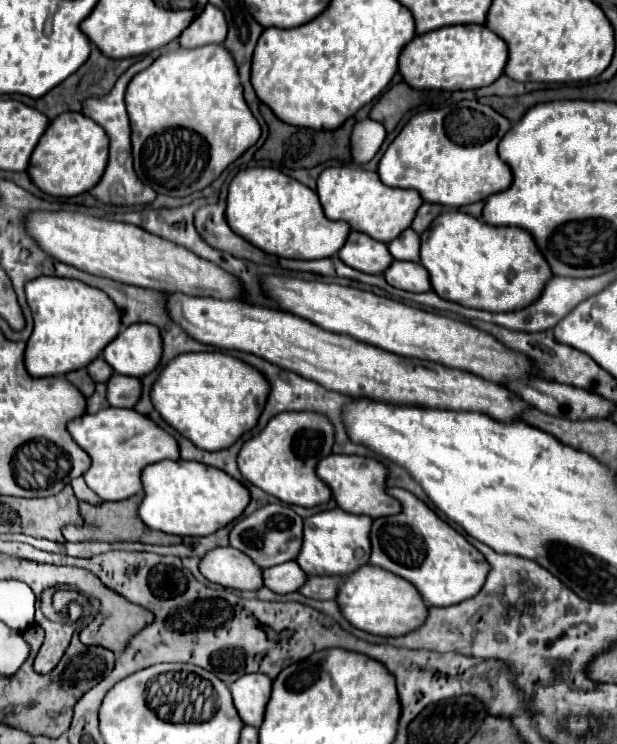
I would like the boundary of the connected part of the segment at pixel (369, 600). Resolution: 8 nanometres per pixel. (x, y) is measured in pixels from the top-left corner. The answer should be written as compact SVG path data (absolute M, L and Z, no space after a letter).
M364 564L344 578L338 588L336 602L342 616L354 628L378 636L402 636L412 628L418 628L426 618L426 606L418 596L418 590L404 578L394 576L388 570L376 568L372 564Z

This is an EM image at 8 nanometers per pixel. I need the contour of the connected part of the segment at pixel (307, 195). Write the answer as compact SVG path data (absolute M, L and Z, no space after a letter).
M248 168L234 176L228 188L226 220L230 228L260 250L282 256L316 260L336 254L348 238L350 226L324 216L314 190L276 168Z

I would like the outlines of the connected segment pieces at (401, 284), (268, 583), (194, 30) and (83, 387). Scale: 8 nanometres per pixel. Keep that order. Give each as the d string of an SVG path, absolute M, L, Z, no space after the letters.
M394 260L386 272L384 278L390 286L408 290L408 292L428 292L430 290L430 280L428 272L420 262L398 262Z
M294 560L264 570L262 578L264 578L264 586L276 594L296 592L306 582L306 574L300 572L300 566Z
M208 4L204 12L182 32L180 44L182 48L196 48L204 44L222 44L228 34L228 24L224 20L224 12L214 4Z
M74 370L74 372L66 374L66 378L68 378L84 396L92 396L92 392L94 392L94 382L90 380L90 376L88 376L86 370Z

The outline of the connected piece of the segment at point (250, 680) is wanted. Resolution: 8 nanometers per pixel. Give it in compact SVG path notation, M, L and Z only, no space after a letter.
M244 674L240 676L240 680L230 684L234 706L244 724L252 724L254 728L260 728L264 720L264 708L270 696L270 688L272 688L272 680L264 674Z

